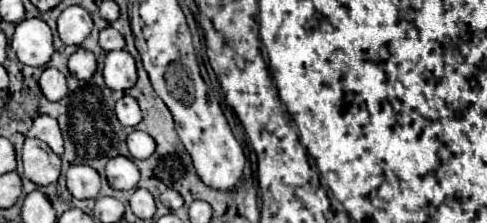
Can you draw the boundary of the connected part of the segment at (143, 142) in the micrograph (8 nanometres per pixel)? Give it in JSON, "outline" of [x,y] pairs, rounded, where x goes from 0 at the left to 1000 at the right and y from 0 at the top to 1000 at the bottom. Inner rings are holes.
{"outline":[[[273,583],[261,610],[257,637],[261,637],[261,664],[265,664],[265,682],[269,682],[273,709],[298,717],[298,709],[306,709],[318,682],[318,628],[306,601],[298,601],[298,592]]]}

